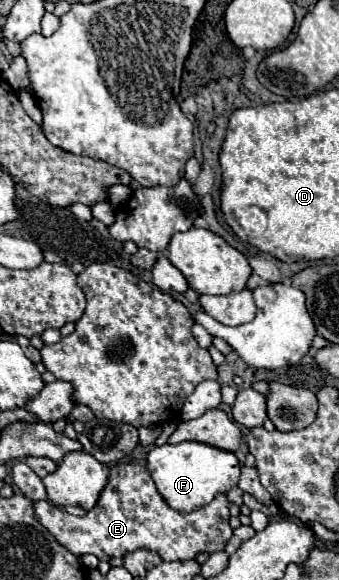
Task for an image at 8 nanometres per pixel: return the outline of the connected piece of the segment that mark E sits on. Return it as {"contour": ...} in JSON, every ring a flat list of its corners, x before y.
{"contour":[[115,463,109,471,109,481,99,495,97,505,85,515,75,517,61,511,49,501,35,501,37,521,55,539,75,555,93,553,97,559,109,561,111,557,125,557,135,549,157,551,163,561,189,561,199,553,221,551,233,535,229,527,229,499,219,493,209,505,193,513,177,513,165,505,149,471,135,463]]}

